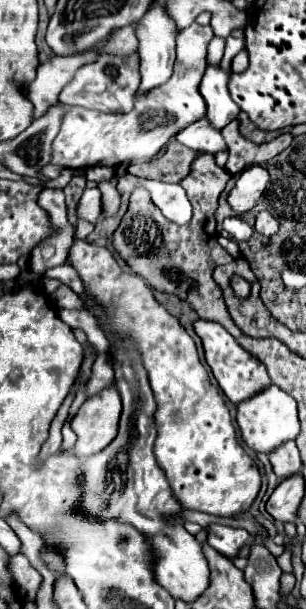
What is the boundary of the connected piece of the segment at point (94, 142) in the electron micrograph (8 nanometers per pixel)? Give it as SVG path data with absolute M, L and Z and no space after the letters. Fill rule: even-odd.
M192 24L186 30L182 30L176 36L176 64L174 64L174 74L172 78L162 84L162 88L154 88L154 92L148 92L146 96L138 96L134 110L128 114L104 114L104 116L94 116L94 110L84 110L76 106L66 108L66 116L62 118L62 128L54 140L52 146L52 164L60 164L64 168L88 168L88 166L120 166L122 162L130 160L152 160L156 152L162 150L162 146L168 144L170 136L178 132L180 128L188 126L194 120L200 120L206 114L206 104L202 96L198 96L198 84L204 76L206 70L206 46L214 38L210 26L200 26Z

